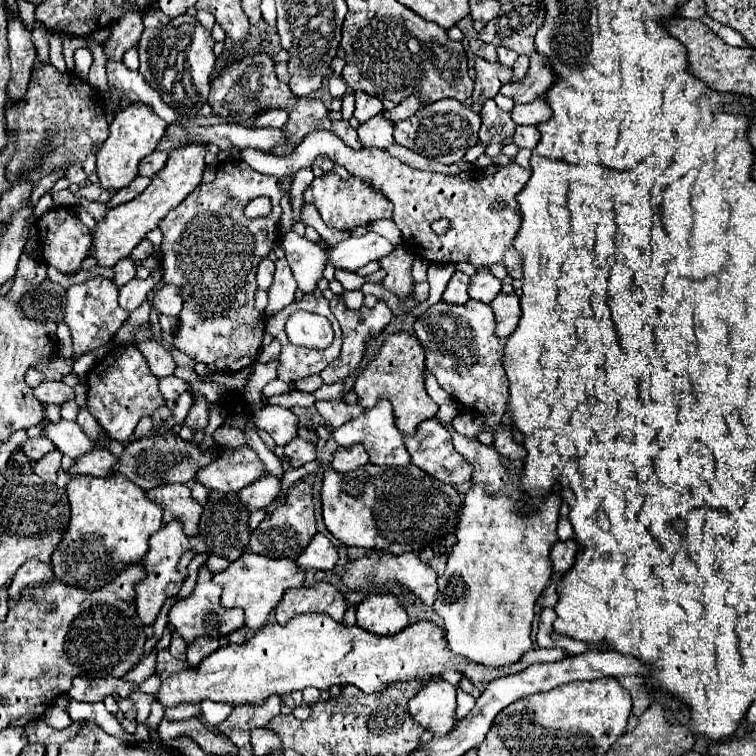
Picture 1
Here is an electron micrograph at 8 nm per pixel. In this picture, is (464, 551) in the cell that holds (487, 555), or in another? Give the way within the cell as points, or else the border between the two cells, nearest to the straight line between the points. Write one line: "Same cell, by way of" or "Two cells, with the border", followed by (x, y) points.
Same cell, by way of (475, 554)

